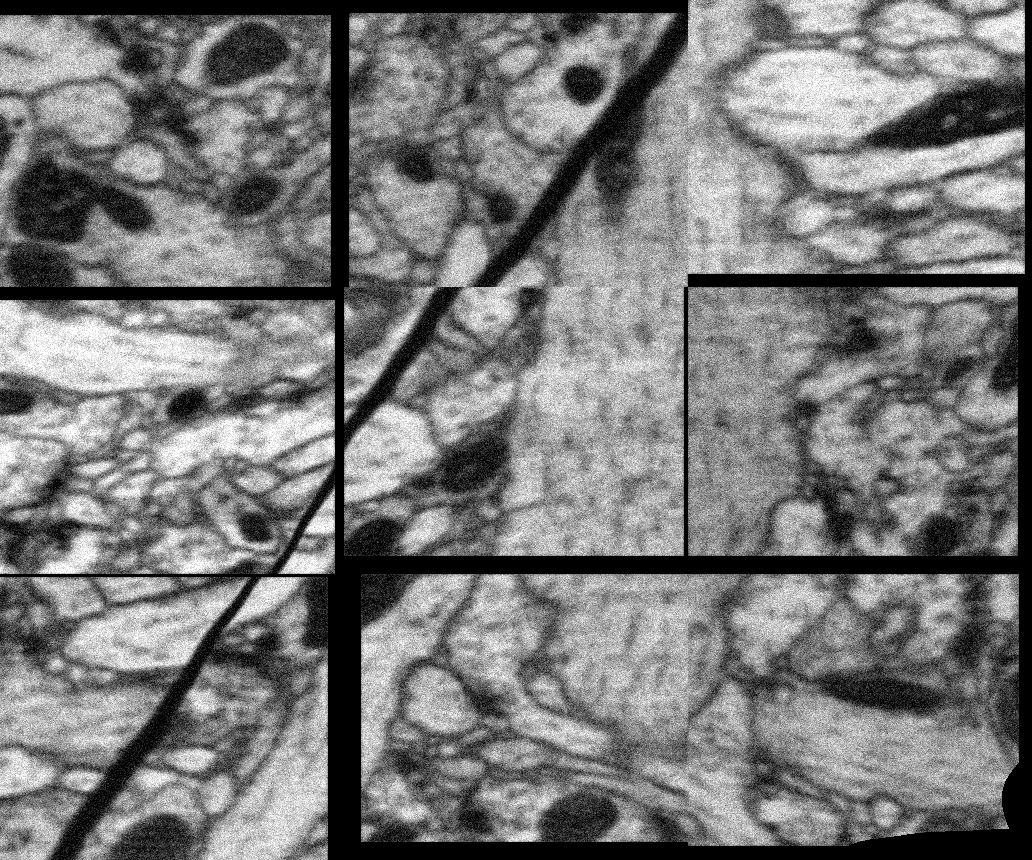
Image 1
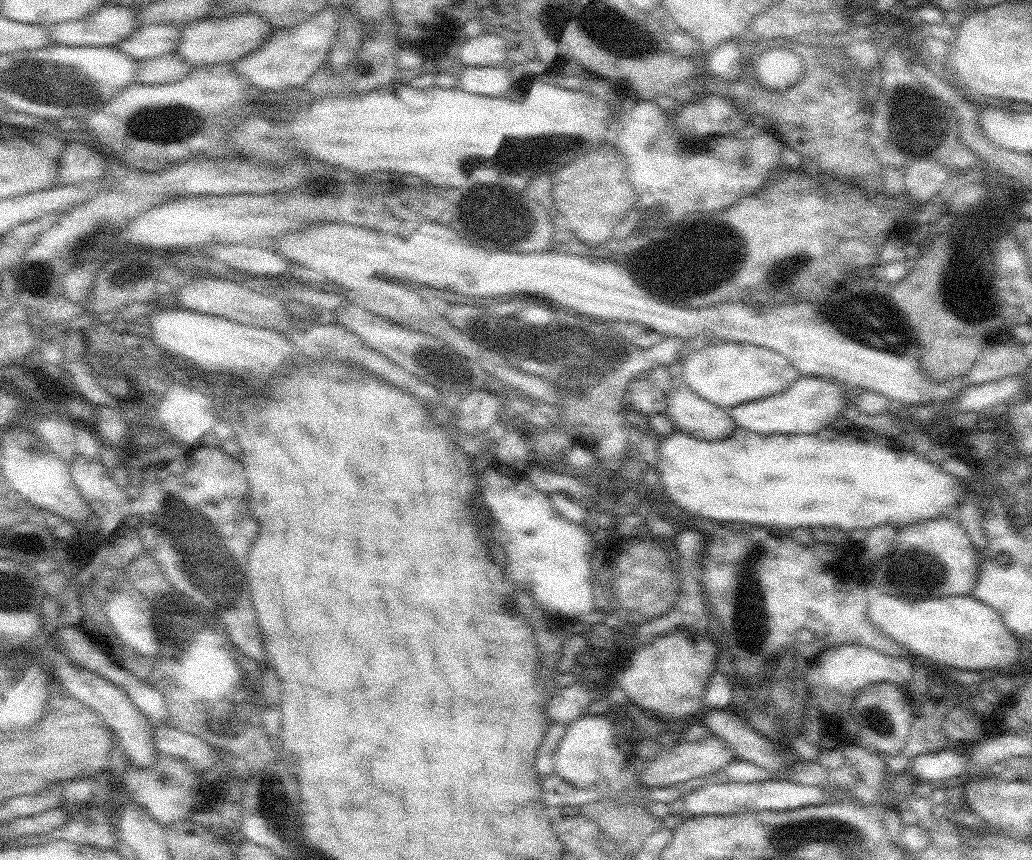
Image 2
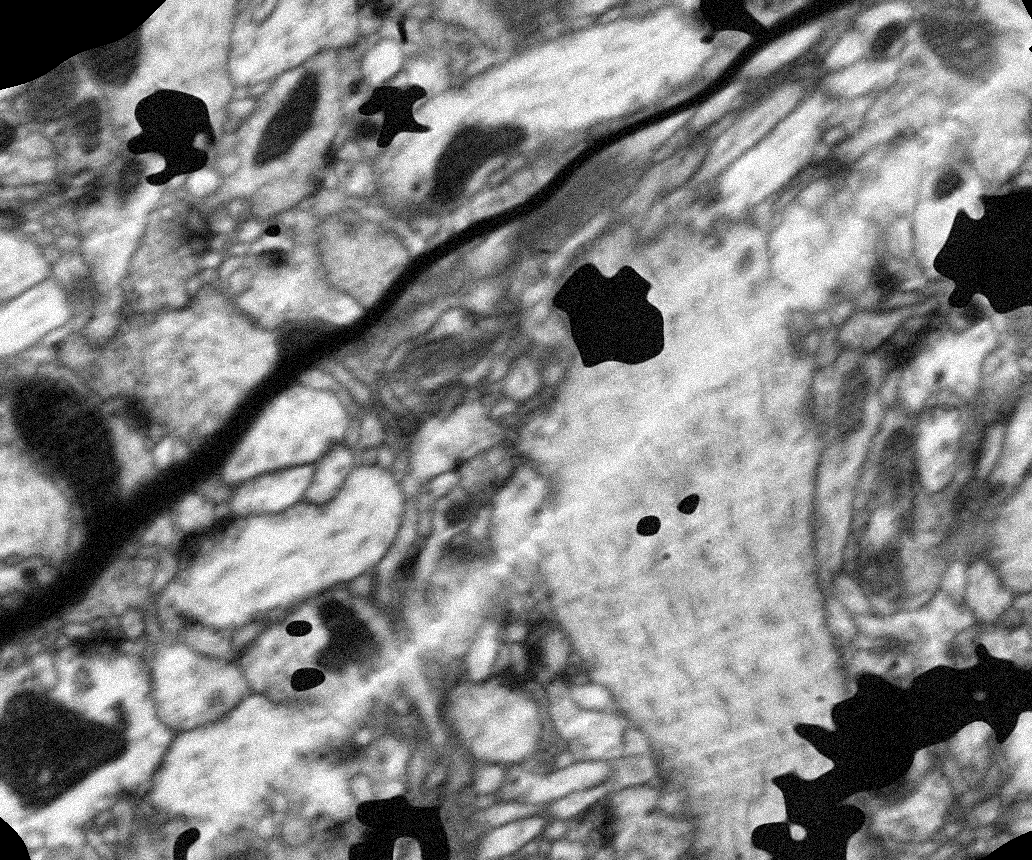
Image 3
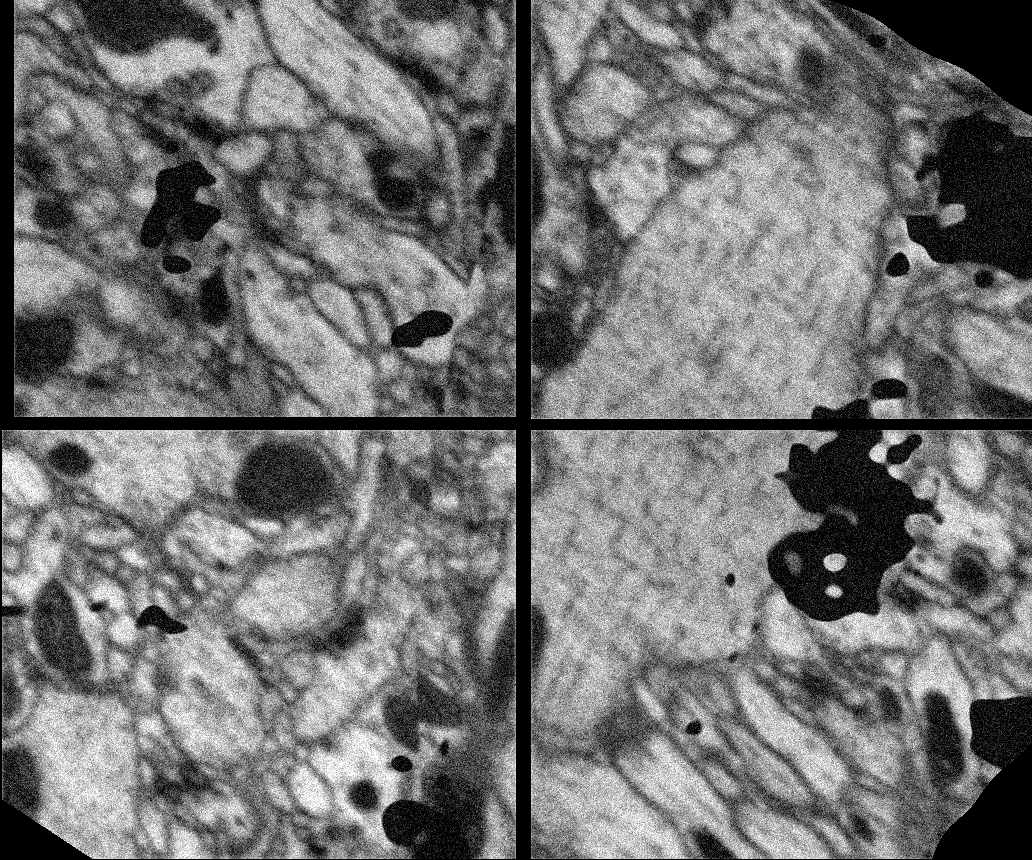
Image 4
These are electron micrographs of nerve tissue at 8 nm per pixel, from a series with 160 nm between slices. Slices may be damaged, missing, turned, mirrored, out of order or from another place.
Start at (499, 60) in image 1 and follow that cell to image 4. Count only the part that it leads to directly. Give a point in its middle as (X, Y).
(311, 796)

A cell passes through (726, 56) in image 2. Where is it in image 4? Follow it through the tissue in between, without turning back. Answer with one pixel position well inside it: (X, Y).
(122, 631)

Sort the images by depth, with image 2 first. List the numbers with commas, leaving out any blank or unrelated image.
2, 3, 4, 1

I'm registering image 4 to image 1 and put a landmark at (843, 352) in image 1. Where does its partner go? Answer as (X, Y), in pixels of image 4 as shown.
(785, 655)

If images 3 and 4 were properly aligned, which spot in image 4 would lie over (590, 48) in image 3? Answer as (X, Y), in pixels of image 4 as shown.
(540, 811)

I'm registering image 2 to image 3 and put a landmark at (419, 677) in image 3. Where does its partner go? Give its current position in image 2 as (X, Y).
(697, 627)

